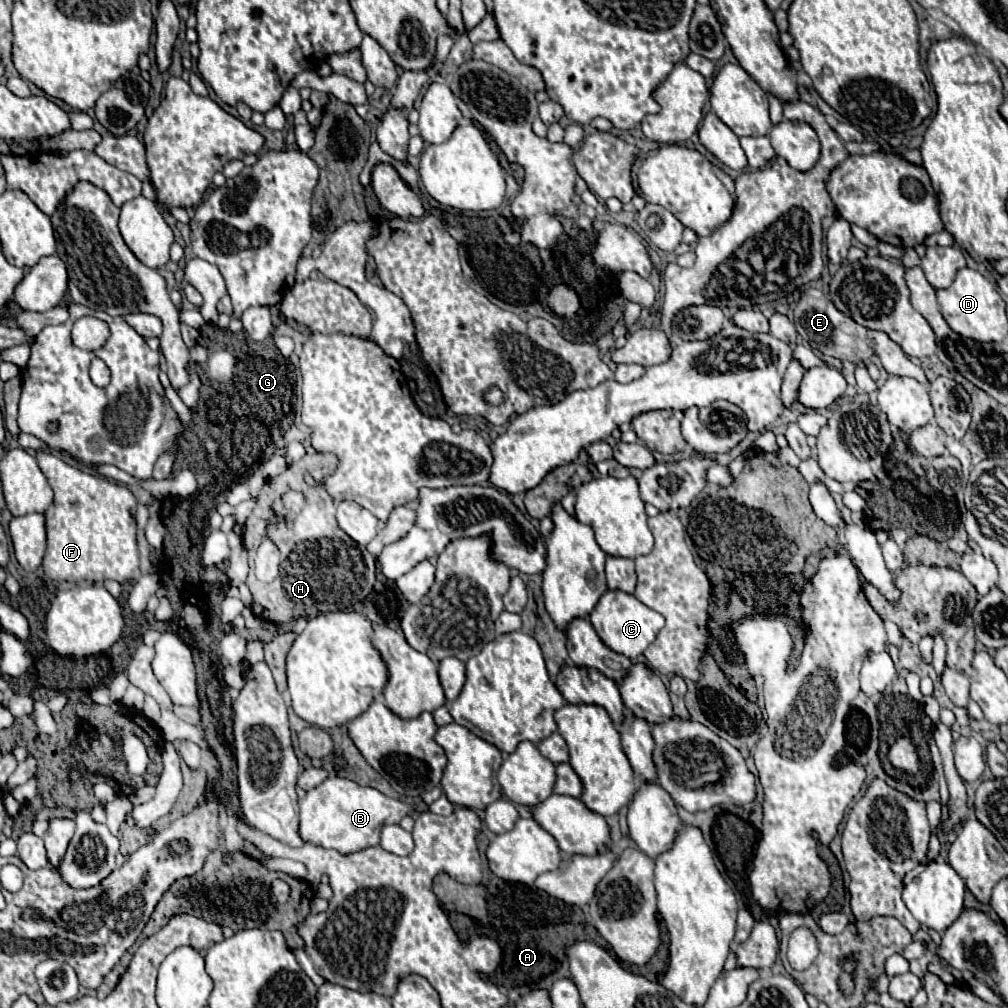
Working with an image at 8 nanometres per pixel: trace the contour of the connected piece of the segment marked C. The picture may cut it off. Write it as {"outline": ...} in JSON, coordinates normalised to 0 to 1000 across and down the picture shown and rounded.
{"outline":[[[601,586],[583,614],[591,624],[593,632],[597,634],[597,638],[601,638],[601,642],[605,642],[615,650],[621,650],[623,654],[631,654],[633,650],[637,650],[641,642],[649,638],[651,630],[659,622],[659,612],[655,608],[643,604],[629,590],[617,586]]]}

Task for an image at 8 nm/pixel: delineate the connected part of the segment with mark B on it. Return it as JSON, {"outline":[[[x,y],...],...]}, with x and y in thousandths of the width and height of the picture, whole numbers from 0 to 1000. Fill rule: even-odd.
{"outline":[[[325,771],[315,781],[304,785],[298,793],[298,820],[296,826],[302,836],[333,842],[339,848],[377,838],[377,824],[385,816],[397,816],[405,809],[405,799],[379,789],[375,783],[357,781],[341,771]]]}

